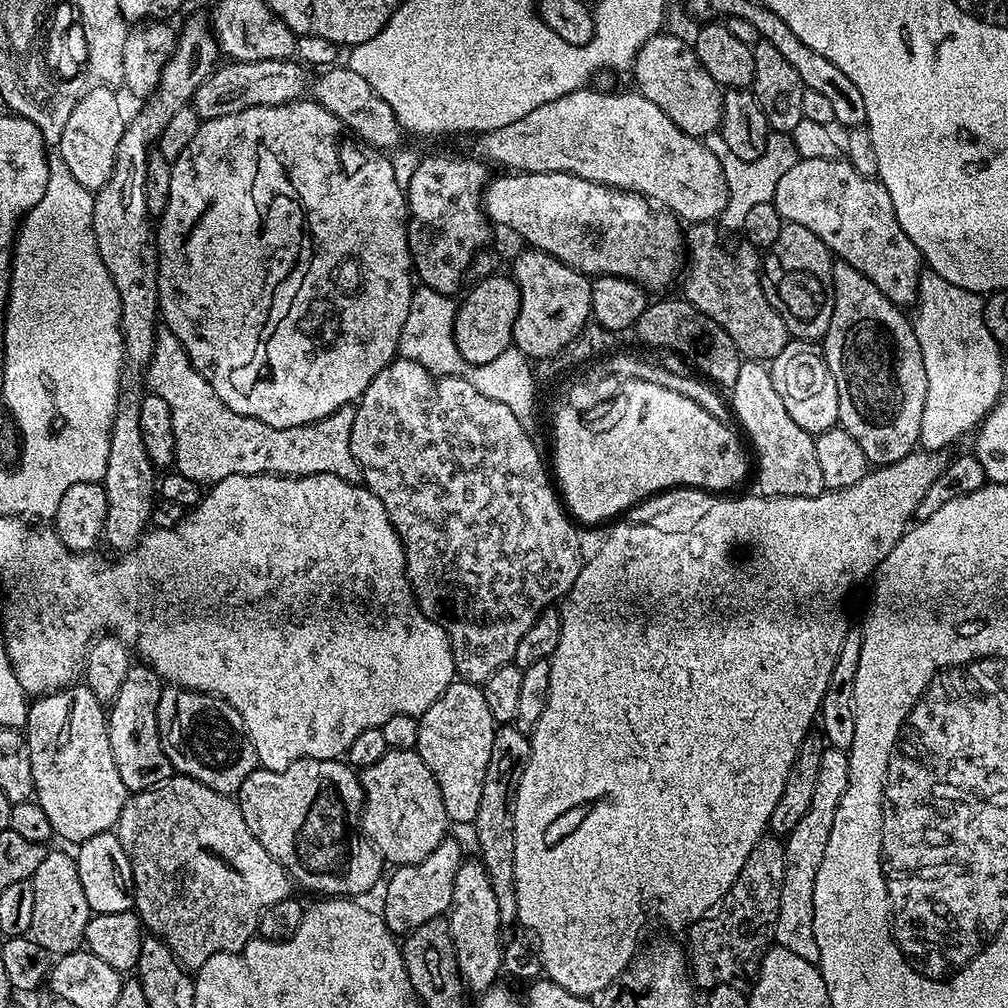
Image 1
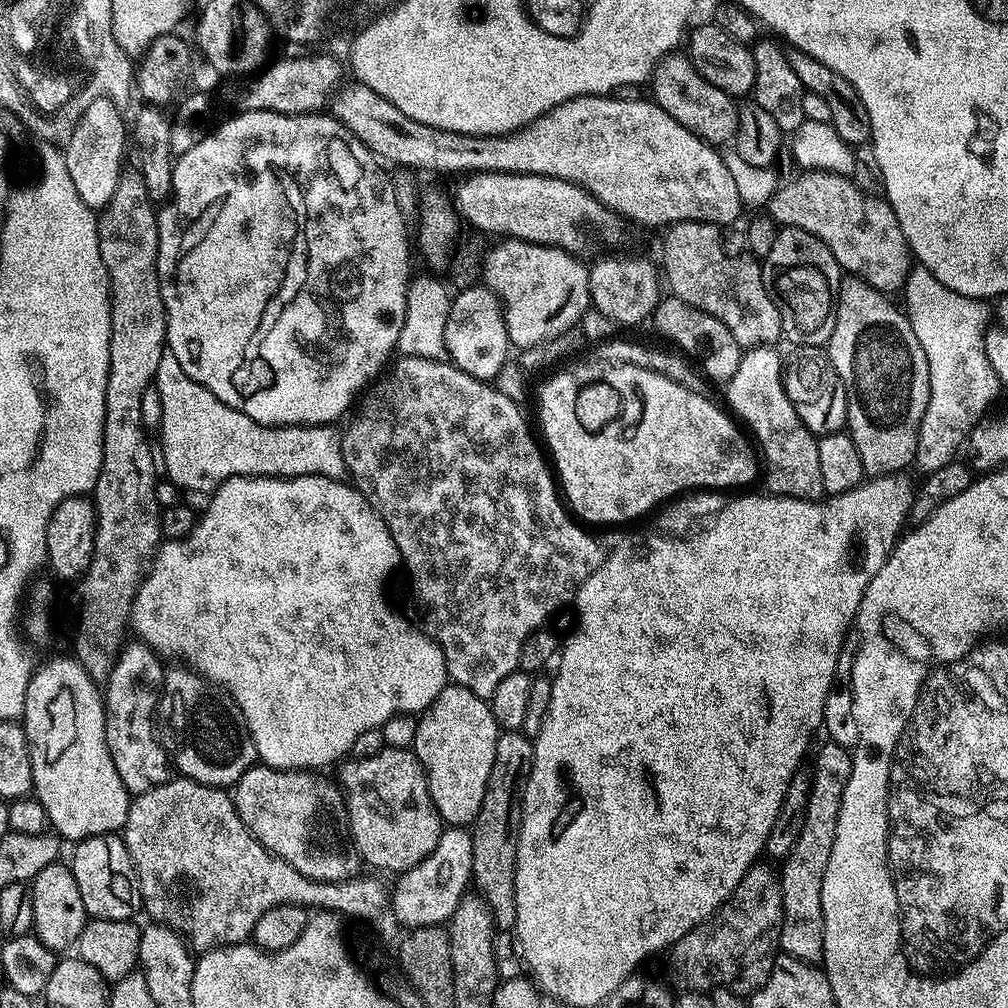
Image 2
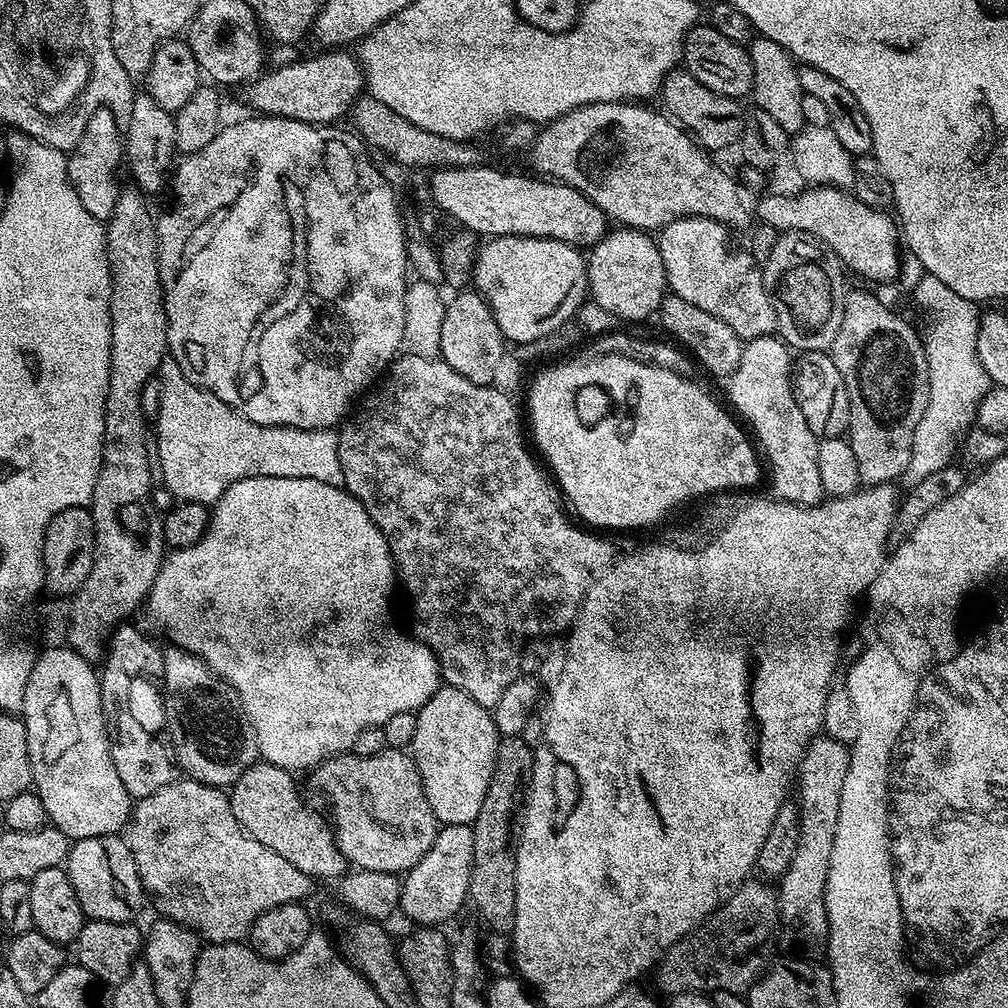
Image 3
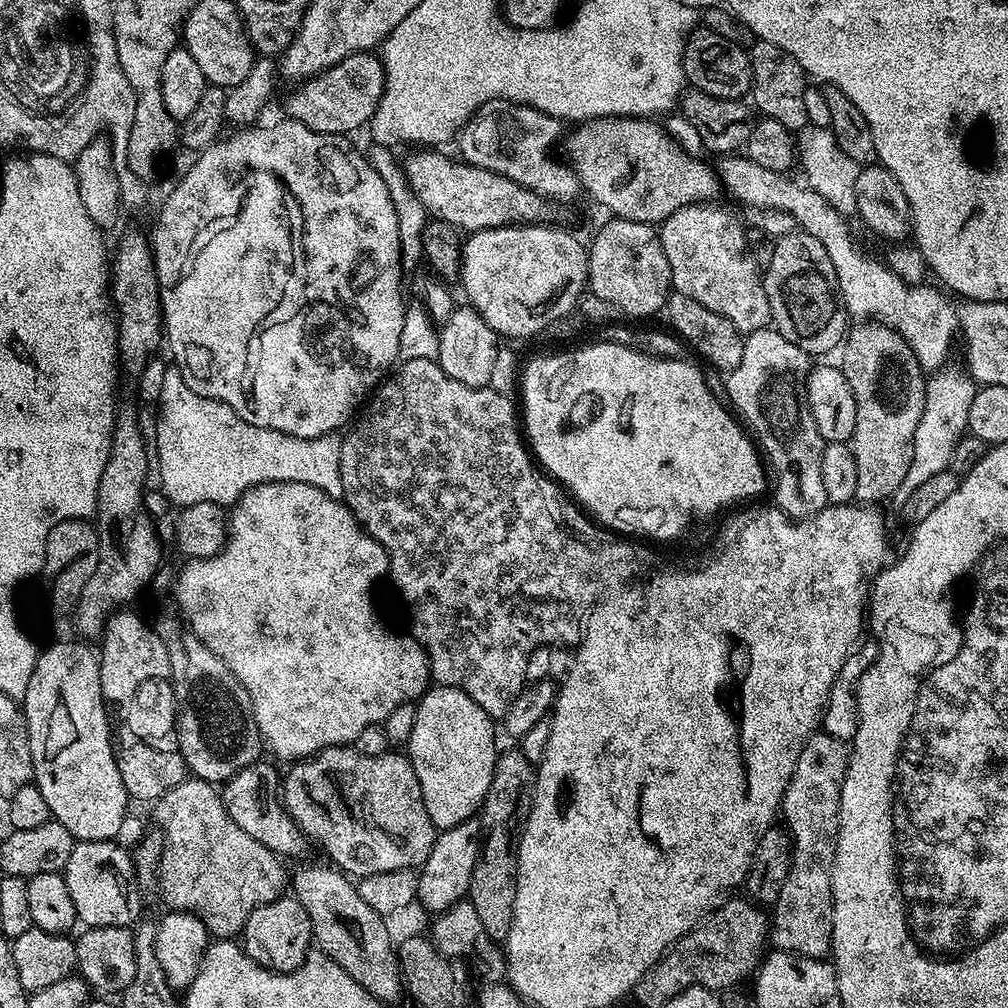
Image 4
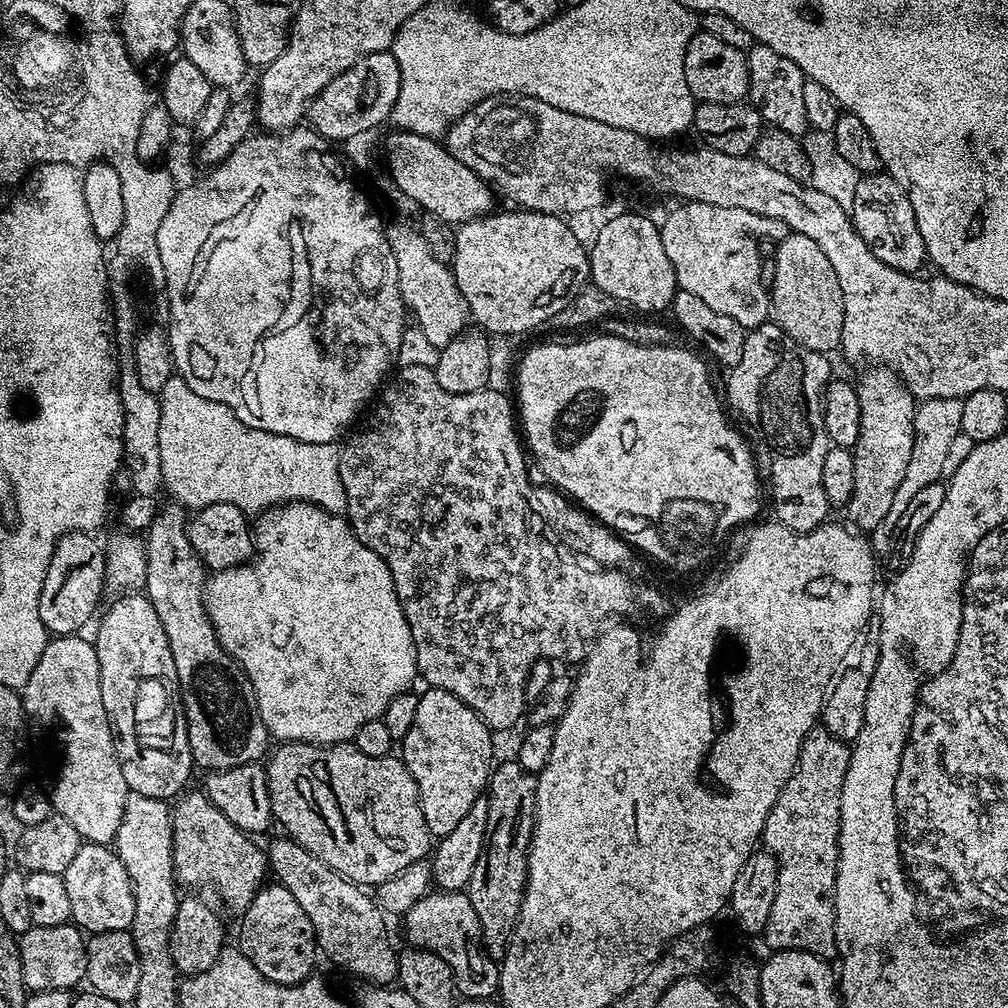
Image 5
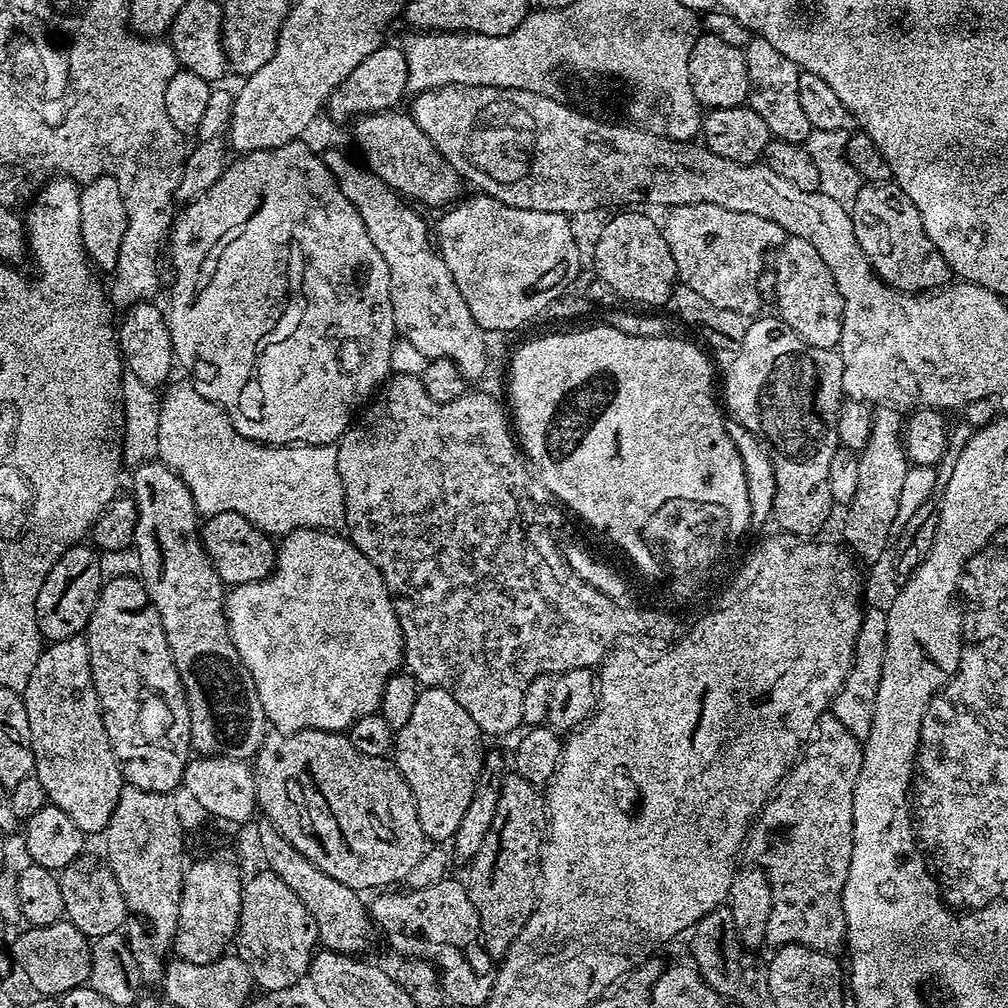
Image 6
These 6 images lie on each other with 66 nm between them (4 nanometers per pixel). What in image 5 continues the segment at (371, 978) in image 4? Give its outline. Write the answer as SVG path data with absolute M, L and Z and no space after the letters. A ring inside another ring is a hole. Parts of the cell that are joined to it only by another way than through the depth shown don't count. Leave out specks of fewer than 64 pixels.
M280 834L266 846L271 875L288 889L306 911L314 926L319 953L336 966L358 976L374 986L391 985L397 976L397 949L392 948L388 922L383 909L361 885L353 883L326 866L316 856L306 851L293 838Z

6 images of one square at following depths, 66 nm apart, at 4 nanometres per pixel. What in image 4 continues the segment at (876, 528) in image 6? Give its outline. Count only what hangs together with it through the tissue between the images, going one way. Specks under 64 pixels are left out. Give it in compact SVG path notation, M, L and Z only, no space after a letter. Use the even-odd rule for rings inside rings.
M879 322L857 323L847 333L842 345L843 352L842 371L846 374L846 382L850 382L850 390L854 390L854 406L858 410L858 418L854 418L854 434L850 441L854 463L858 465L856 500L864 506L876 506L879 505L879 500L891 501L914 458L914 434L918 429L919 419L922 418L926 372L920 367L912 348L901 338L900 333Z

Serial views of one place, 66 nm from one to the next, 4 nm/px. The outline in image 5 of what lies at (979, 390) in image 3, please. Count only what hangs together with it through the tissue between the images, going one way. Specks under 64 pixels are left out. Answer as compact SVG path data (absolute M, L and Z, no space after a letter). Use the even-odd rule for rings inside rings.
M928 399L923 400L917 407L915 416L915 444L911 451L910 465L906 466L906 478L902 479L901 485L894 494L893 505L887 516L892 520L902 518L906 509L910 506L911 499L931 484L939 483L942 479L942 467L946 462L947 449L954 438L961 432L962 420L961 399Z

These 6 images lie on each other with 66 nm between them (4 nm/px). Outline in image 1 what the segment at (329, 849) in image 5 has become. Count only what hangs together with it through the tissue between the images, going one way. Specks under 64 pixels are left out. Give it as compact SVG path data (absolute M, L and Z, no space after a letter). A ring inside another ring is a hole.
M390 750L374 766L363 769L359 773L360 785L364 787L364 811L362 813L362 831L373 844L377 852L392 866L417 864L422 858L430 858L434 850L449 835L450 821L446 814L446 802L442 802L442 790L438 790L438 782L434 774L430 774L430 766L426 766L424 758L415 750Z

